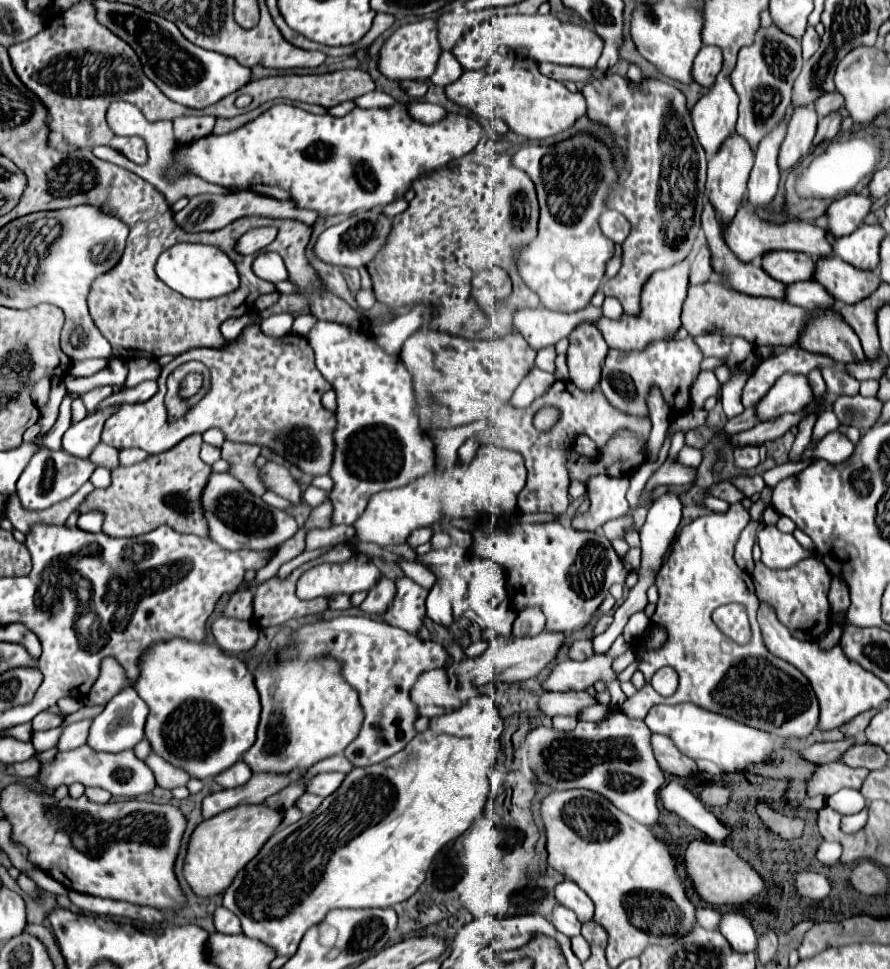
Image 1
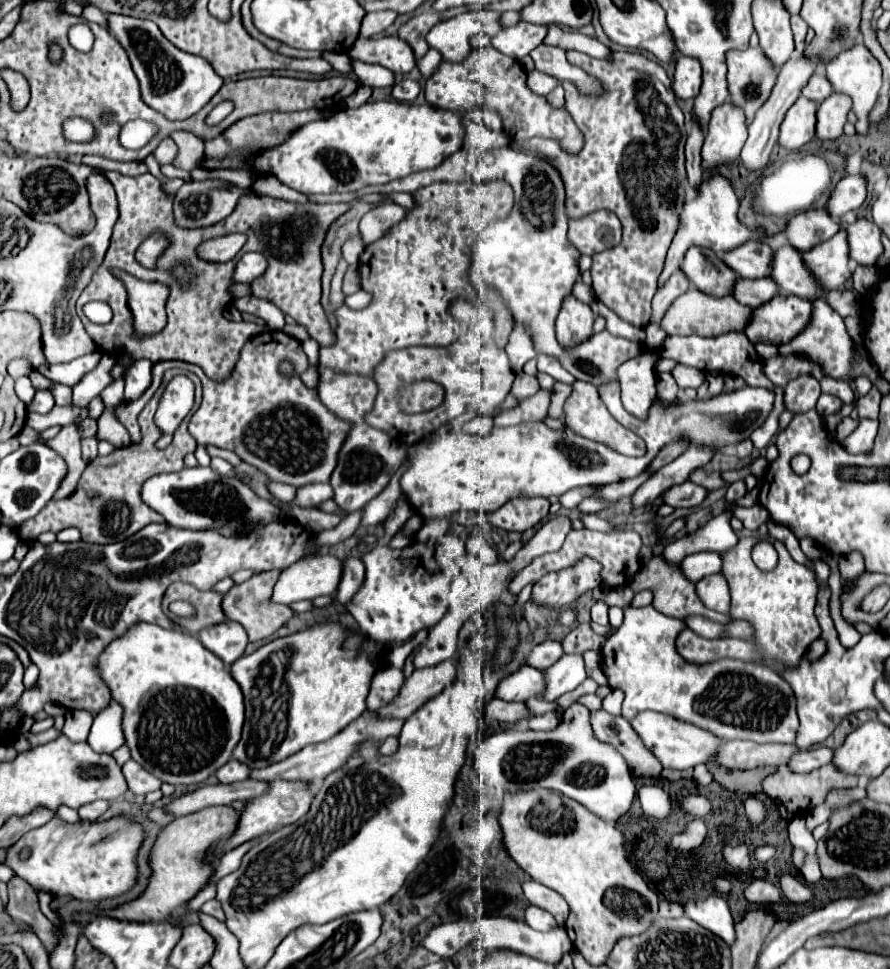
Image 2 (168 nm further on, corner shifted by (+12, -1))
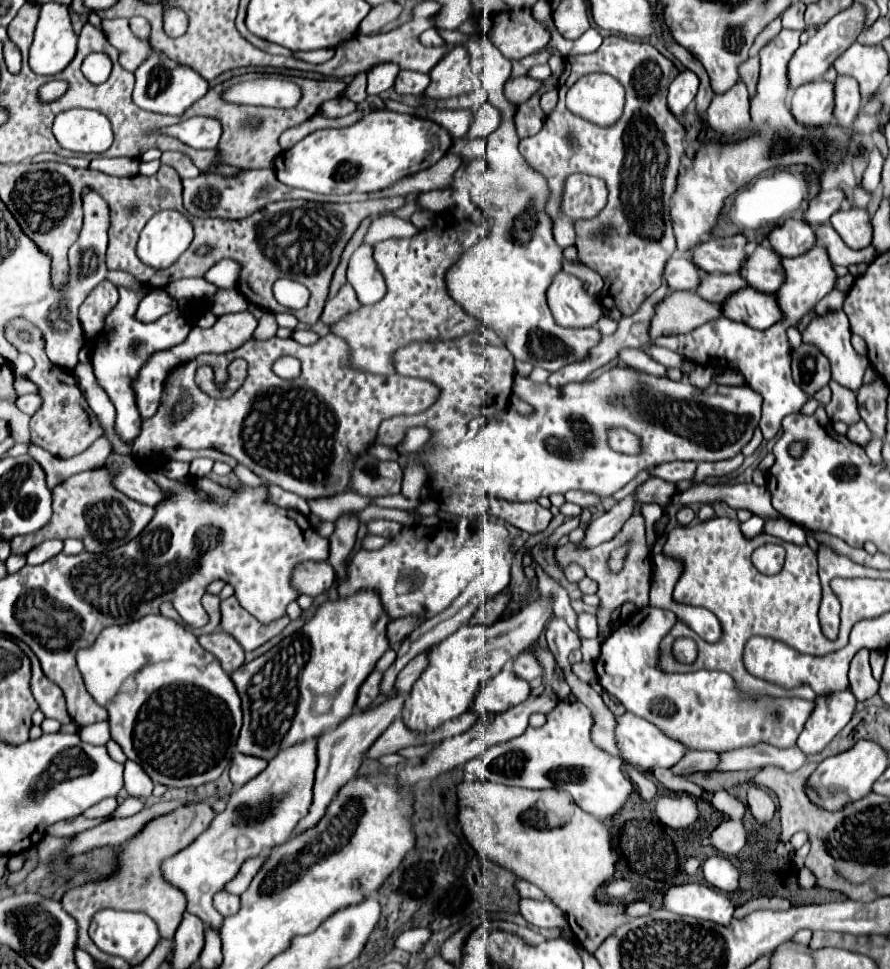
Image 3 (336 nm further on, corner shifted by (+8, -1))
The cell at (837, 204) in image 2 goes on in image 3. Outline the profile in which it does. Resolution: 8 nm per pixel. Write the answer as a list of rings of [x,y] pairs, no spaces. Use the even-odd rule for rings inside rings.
[[[830,189],[830,191],[822,191],[818,197],[814,197],[808,203],[808,211],[804,215],[804,219],[816,227],[816,225],[824,225],[830,221],[830,217],[840,211],[842,201],[846,201],[846,195],[842,189]]]

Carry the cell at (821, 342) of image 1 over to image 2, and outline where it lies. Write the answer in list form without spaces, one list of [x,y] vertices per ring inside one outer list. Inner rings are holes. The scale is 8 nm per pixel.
[[[776,295],[756,307],[744,329],[752,343],[782,345],[796,337],[810,321],[812,303],[794,295]]]

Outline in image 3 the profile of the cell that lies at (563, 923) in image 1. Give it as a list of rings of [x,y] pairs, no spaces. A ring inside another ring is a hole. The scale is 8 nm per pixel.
[[[522,899],[520,901],[520,913],[534,927],[542,927],[542,929],[554,929],[554,927],[564,929],[564,927],[568,927],[564,913],[552,901]]]

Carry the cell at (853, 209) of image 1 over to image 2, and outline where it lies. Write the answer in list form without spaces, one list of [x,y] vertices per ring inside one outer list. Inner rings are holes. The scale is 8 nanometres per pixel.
[[[806,211],[800,213],[786,223],[786,239],[800,253],[812,249],[814,245],[830,239],[838,233],[838,223],[824,211]]]

